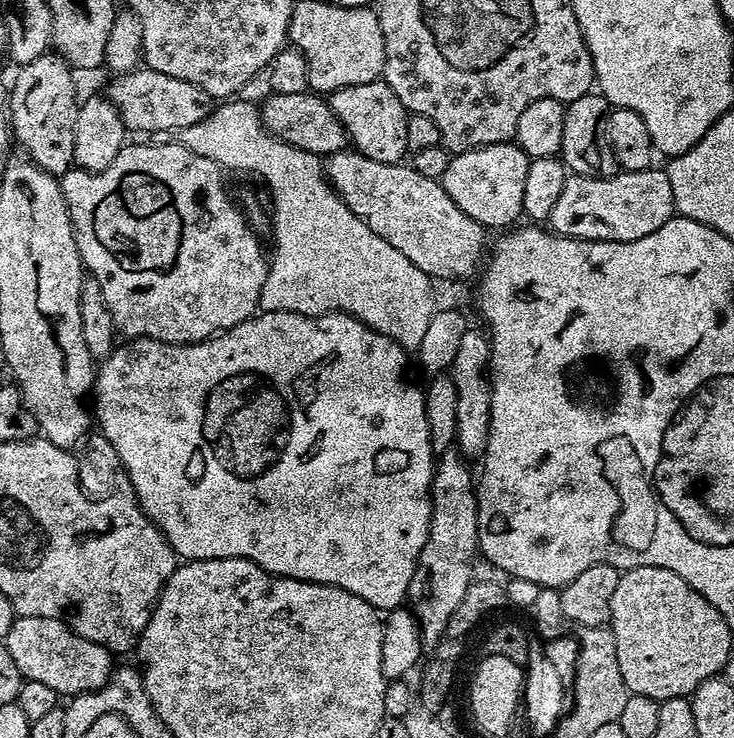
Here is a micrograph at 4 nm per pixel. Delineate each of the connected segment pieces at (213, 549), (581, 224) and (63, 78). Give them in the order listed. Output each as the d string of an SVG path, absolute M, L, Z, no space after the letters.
M260 312L252 319L234 326L228 332L221 332L203 340L197 344L167 344L157 340L145 340L132 338L112 349L105 360L99 361L94 372L94 420L100 424L100 432L108 439L108 444L113 448L115 459L121 468L127 472L130 482L136 491L138 502L142 510L162 530L162 534L170 542L177 557L181 561L190 560L221 560L222 558L242 558L254 562L262 570L272 573L274 576L289 576L295 580L305 580L315 584L333 584L342 590L350 590L350 594L358 594L358 598L366 598L370 606L377 610L391 610L399 608L408 599L408 587L416 573L416 563L420 561L422 546L426 546L426 538L430 530L430 518L432 517L432 474L434 471L434 453L432 451L432 427L427 418L426 392L423 387L408 381L404 373L405 349L394 343L388 336L378 334L374 329L367 328L360 320L343 313L329 313L326 316L303 316L293 312Z
M653 166L637 172L620 170L615 176L569 175L547 223L555 235L575 240L634 242L654 234L675 212L668 173L663 167Z
M45 54L23 65L10 84L8 115L15 143L25 148L27 159L54 177L66 175L73 167L76 130L76 80L70 65L55 54Z

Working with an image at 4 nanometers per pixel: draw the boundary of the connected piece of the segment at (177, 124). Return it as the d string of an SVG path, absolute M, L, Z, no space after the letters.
M137 66L131 72L122 72L106 91L107 99L118 110L125 129L132 132L172 132L179 134L186 126L202 122L212 113L213 97L206 95L194 82L170 78L147 66Z

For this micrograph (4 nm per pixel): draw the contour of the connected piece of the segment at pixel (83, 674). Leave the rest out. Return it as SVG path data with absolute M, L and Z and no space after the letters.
M16 616L12 621L7 636L2 643L10 650L10 658L14 658L14 666L18 666L24 680L43 682L64 698L71 698L83 692L99 692L112 677L114 671L113 653L107 648L98 646L98 642L90 642L90 638L82 638L75 630L68 627L64 620L54 618L34 618L33 616Z

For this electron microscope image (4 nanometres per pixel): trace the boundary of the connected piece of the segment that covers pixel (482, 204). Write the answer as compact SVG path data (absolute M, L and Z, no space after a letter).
M515 142L491 144L469 152L457 152L449 159L442 183L446 194L450 194L452 201L467 216L474 218L474 222L483 224L488 230L504 230L515 225L516 219L521 219L524 210L522 193L529 159L530 157Z

